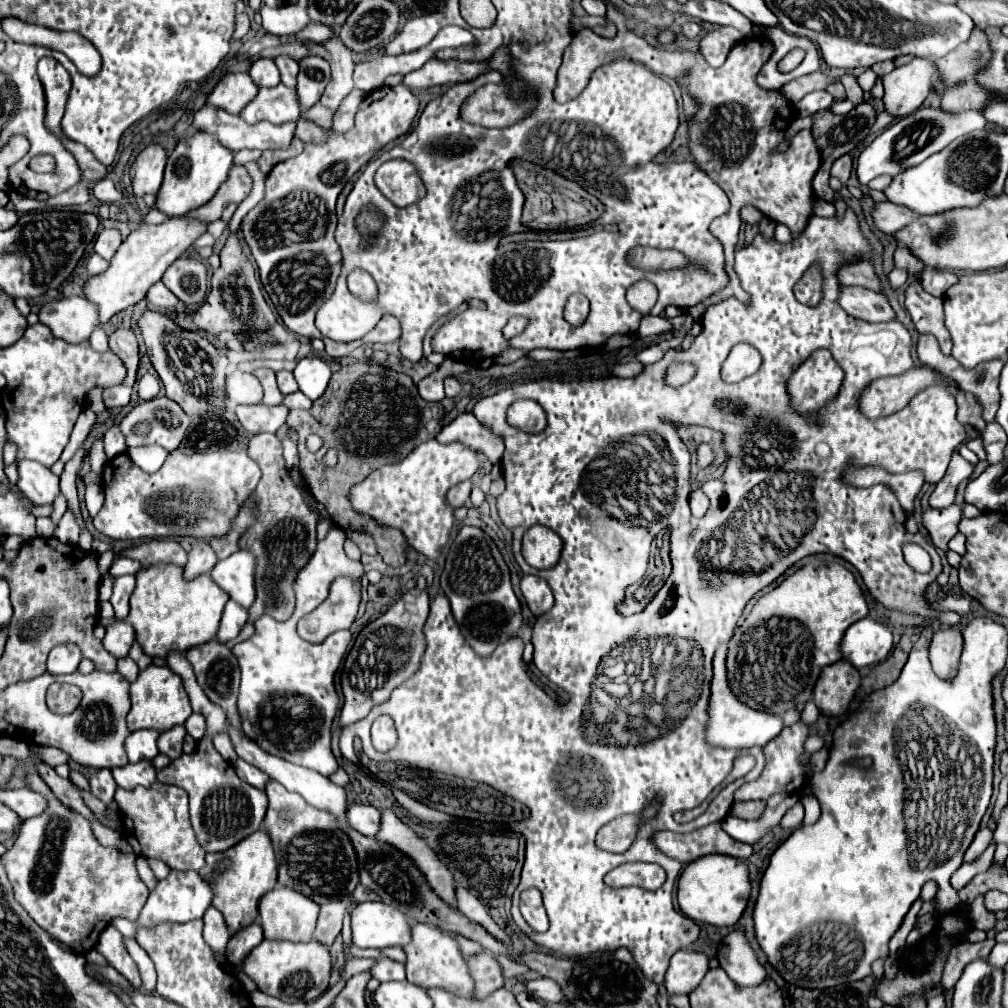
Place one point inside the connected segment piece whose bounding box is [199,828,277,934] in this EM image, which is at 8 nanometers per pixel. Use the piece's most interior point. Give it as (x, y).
(239, 876)

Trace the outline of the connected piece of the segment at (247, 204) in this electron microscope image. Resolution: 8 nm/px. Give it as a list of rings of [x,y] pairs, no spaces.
[[[249,162],[249,164],[247,164],[247,170],[251,172],[251,178],[253,178],[253,190],[251,190],[251,194],[239,204],[237,212],[233,214],[233,218],[231,218],[231,222],[229,222],[229,232],[239,230],[241,220],[245,218],[245,214],[247,214],[255,204],[259,204],[259,202],[263,200],[263,196],[265,196],[265,176],[263,176],[261,170],[257,168],[257,164],[255,164],[255,162]]]

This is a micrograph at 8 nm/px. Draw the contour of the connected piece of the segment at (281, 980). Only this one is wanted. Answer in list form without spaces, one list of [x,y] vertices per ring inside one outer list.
[[[263,940],[257,948],[253,948],[253,952],[245,958],[241,970],[257,984],[257,988],[269,996],[281,998],[283,1002],[313,1002],[315,998],[319,998],[327,986],[329,986],[329,972],[331,972],[331,956],[329,950],[321,944],[317,944],[315,940],[311,940],[309,944],[303,942],[273,942],[273,940]]]

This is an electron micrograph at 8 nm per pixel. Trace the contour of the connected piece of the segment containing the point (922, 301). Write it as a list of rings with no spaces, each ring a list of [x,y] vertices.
[[[913,280],[905,292],[905,308],[909,310],[915,328],[921,334],[930,333],[939,340],[941,352],[951,354],[951,336],[943,322],[943,298],[931,296]]]

